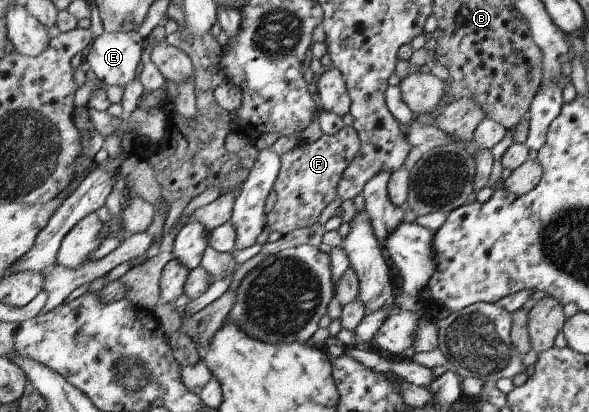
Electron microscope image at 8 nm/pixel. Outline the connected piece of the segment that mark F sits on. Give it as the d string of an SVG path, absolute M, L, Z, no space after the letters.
M344 125L335 135L323 134L313 143L301 142L283 154L282 166L272 189L277 195L277 201L265 215L265 227L279 231L284 236L291 234L293 230L315 224L319 213L335 199L335 191L340 189L344 171L360 153L361 146L362 140L356 128Z

